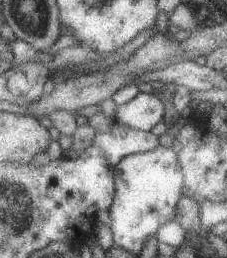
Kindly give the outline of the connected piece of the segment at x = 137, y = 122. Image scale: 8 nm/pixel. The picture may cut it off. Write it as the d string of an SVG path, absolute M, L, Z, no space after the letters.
M140 93L133 100L119 105L114 114L122 122L140 131L150 131L167 116L165 102L153 93Z

